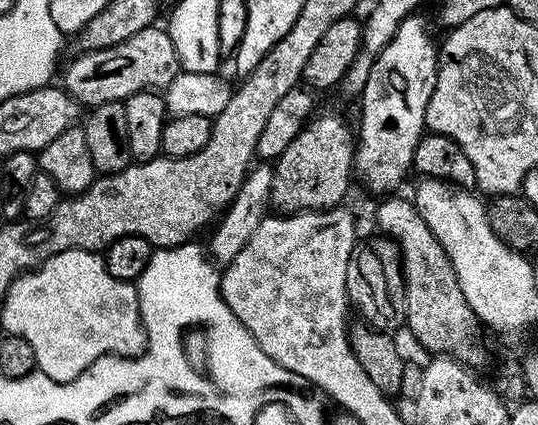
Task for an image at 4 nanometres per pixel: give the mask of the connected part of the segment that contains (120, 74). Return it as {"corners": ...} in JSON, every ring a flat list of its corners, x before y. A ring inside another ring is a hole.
{"corners":[[160,25,142,29,142,33,134,33,134,37,126,37,126,41,118,41,114,45,103,47,100,51,86,51,77,56,77,59,64,71,62,86,77,103,88,109,103,103,121,102,139,91,166,89,182,70,180,61,176,58,172,39,168,36,167,30]]}

